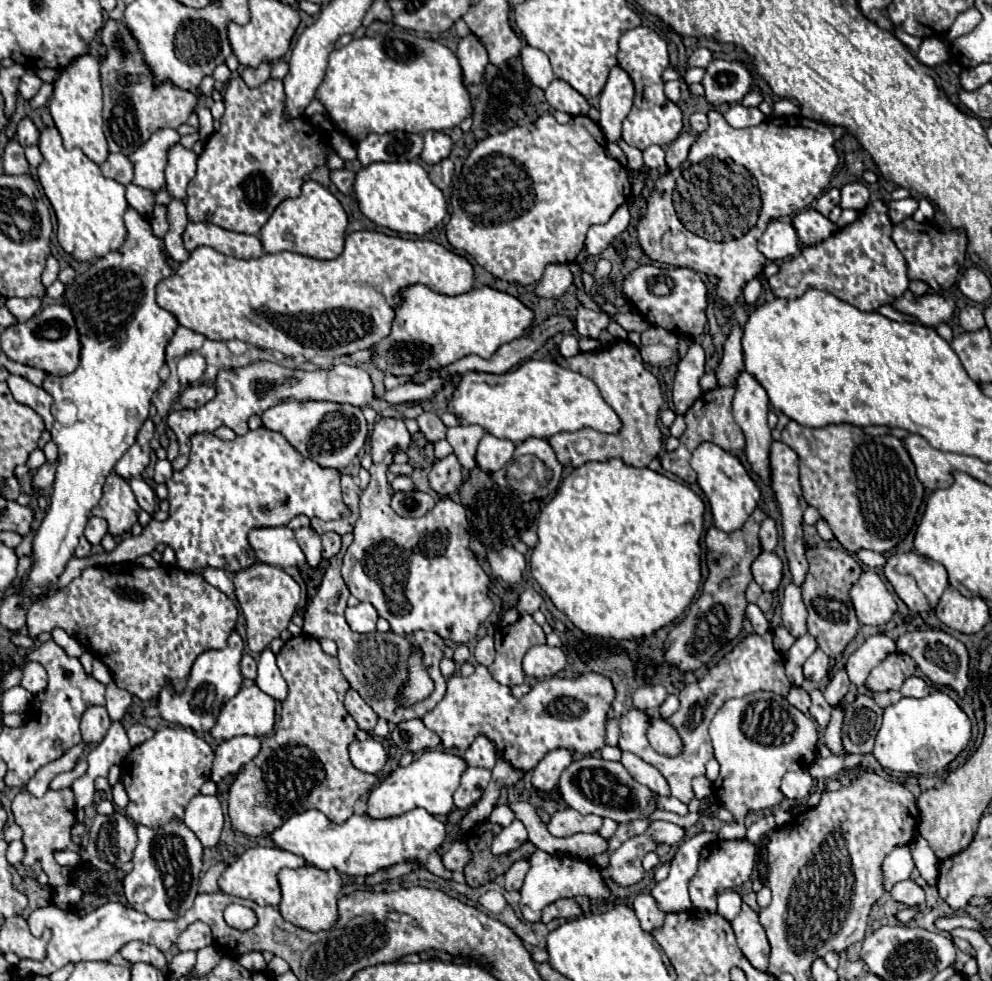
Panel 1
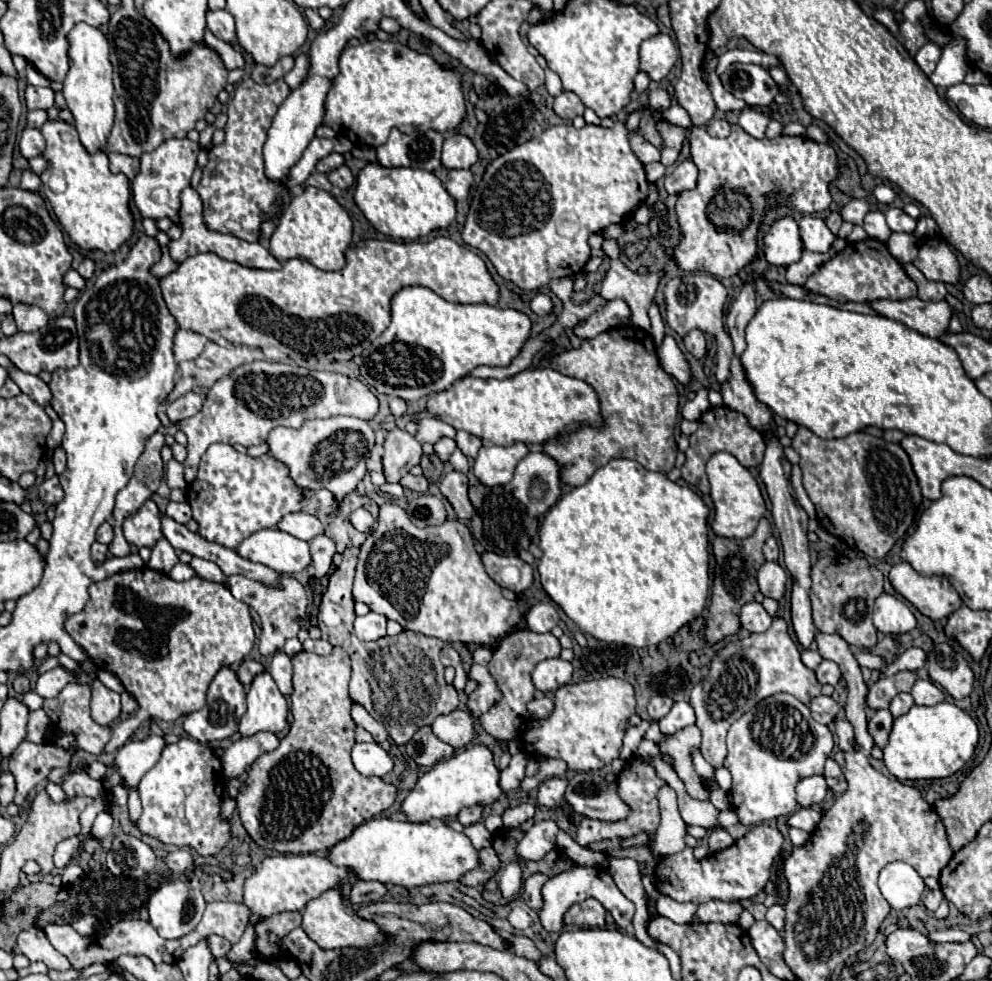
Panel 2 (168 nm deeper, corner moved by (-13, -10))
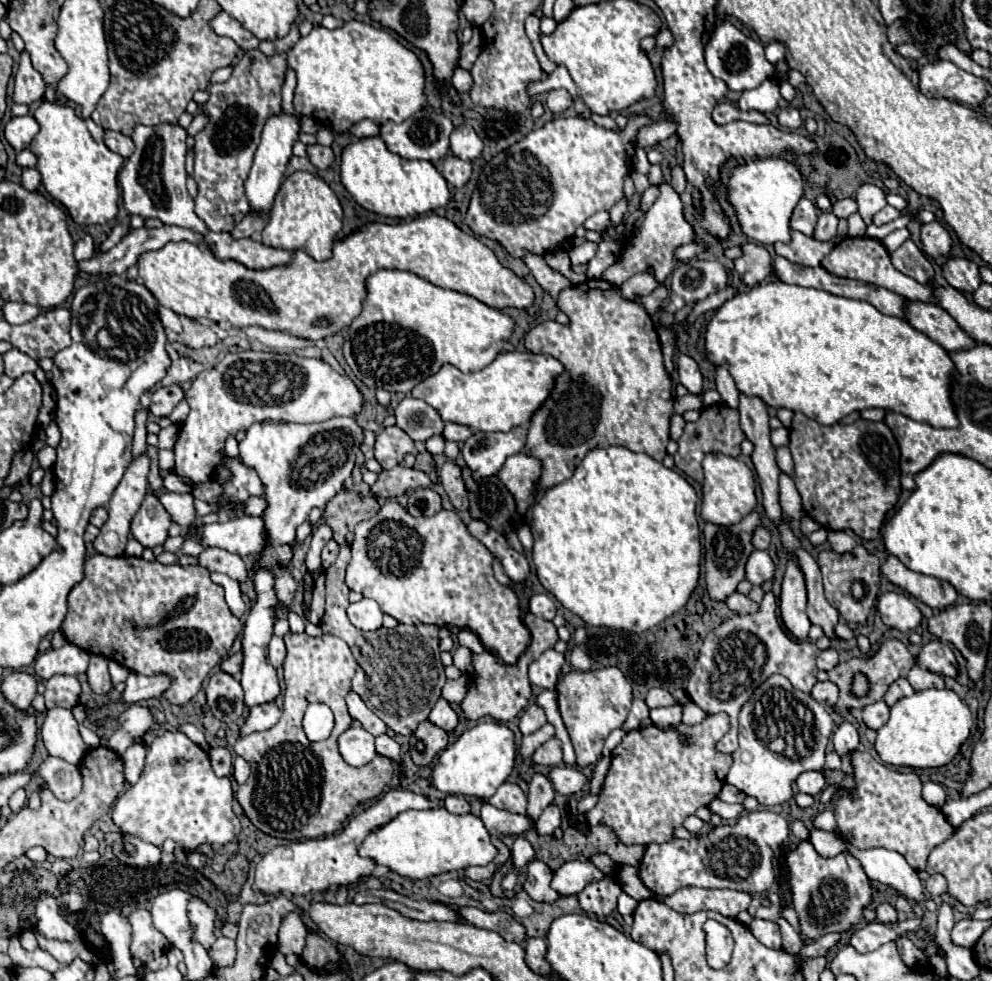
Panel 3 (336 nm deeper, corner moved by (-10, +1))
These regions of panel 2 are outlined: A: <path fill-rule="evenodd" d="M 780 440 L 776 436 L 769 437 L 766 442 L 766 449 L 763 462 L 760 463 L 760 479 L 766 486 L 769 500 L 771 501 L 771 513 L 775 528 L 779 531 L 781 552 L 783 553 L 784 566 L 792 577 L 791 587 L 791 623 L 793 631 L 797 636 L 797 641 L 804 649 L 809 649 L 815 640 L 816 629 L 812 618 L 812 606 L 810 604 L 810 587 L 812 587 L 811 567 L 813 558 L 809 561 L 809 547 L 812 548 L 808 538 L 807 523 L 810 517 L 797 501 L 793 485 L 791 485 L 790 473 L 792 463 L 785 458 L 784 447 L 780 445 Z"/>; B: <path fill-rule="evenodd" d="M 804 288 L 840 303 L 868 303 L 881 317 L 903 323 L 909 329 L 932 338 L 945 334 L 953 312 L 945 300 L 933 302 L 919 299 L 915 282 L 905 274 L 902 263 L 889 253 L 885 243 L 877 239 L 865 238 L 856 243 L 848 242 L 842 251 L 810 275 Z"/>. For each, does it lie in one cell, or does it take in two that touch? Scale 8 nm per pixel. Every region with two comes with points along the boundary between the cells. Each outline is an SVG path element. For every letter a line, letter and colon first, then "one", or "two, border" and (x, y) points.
A: one
B: two, border (916, 297), (913, 296), (906, 299), (876, 298), (867, 302)

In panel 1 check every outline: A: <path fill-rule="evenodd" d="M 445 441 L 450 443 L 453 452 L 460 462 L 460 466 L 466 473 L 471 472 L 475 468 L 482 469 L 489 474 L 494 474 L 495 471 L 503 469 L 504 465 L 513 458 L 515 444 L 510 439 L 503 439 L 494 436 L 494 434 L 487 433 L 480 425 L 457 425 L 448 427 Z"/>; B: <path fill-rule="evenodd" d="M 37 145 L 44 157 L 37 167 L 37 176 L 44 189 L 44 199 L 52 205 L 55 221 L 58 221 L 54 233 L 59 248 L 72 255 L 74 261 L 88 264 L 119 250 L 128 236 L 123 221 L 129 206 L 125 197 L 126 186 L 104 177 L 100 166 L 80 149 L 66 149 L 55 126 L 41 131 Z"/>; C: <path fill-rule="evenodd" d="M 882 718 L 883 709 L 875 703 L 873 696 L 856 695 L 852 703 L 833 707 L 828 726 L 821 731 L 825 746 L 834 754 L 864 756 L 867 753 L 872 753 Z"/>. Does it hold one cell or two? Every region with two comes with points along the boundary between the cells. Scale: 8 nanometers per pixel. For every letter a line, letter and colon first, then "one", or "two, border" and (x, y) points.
A: two, border (486, 433), (480, 438), (476, 446), (475, 461), (477, 467)
B: one
C: two, border (842, 706), (843, 716), (840, 729), (843, 752)

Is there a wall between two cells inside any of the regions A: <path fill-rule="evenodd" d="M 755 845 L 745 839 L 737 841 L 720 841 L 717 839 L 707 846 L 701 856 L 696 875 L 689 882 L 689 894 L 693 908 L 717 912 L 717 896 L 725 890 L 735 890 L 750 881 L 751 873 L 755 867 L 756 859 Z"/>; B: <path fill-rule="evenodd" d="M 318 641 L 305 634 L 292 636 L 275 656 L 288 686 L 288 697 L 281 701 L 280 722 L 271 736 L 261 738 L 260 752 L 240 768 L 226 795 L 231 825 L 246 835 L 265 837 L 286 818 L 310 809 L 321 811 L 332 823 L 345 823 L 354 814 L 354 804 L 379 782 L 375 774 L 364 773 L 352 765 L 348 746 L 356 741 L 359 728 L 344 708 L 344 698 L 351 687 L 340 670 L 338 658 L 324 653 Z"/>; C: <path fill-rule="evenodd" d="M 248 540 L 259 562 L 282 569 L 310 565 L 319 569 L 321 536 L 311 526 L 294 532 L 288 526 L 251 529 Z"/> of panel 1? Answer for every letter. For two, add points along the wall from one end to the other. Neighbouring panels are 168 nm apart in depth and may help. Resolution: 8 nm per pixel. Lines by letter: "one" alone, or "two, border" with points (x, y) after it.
A: one
B: one
C: two, border (295, 532), (295, 540), (307, 564)

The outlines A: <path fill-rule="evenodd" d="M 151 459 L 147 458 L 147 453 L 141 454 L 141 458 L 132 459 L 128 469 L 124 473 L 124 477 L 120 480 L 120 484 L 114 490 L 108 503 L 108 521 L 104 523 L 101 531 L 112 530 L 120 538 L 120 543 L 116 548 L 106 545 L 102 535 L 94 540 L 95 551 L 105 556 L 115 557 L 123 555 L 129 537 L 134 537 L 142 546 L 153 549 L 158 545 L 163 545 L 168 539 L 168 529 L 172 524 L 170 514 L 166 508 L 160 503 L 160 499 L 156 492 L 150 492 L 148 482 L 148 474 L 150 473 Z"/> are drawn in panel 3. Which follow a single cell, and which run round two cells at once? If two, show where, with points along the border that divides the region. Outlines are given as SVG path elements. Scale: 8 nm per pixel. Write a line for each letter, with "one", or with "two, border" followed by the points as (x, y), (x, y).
A: two, border (149, 491), (131, 517), (130, 536)

